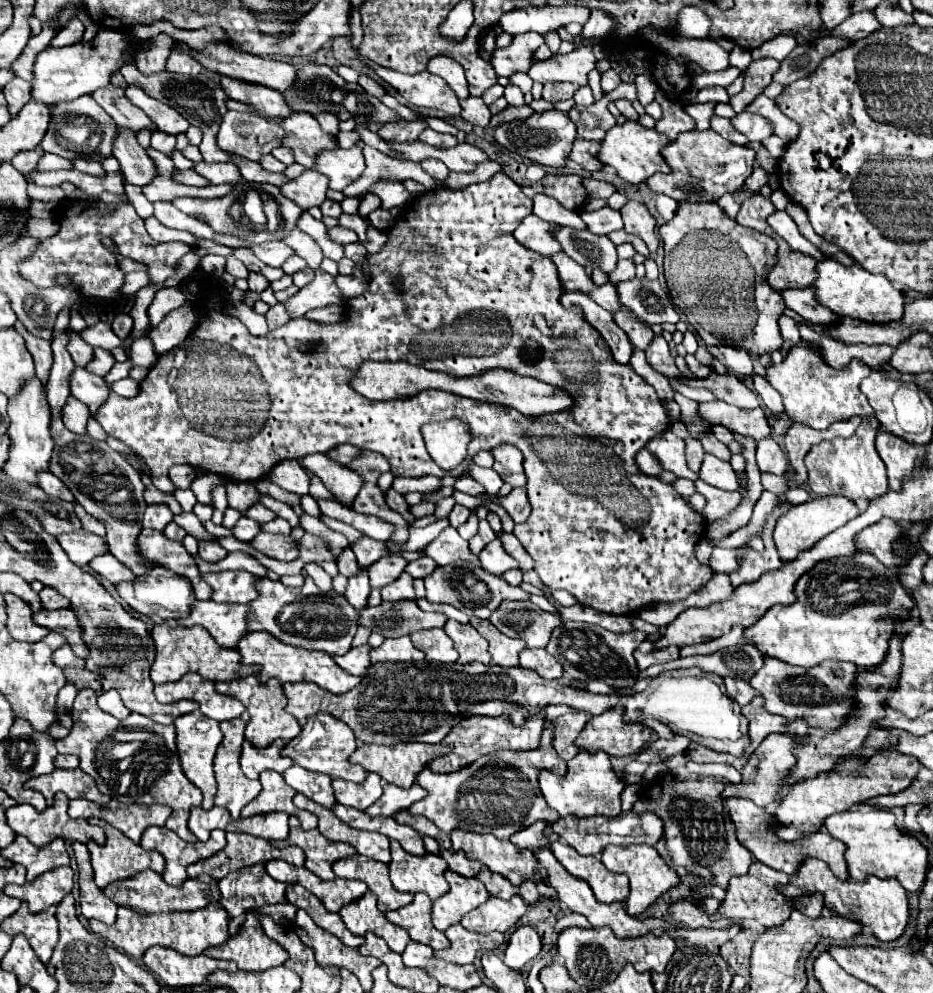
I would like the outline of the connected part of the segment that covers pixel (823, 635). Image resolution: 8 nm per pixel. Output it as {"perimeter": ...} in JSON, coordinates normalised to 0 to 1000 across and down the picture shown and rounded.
{"perimeter":[[[920,556],[911,562],[892,562],[885,566],[877,566],[877,570],[868,572],[851,590],[853,606],[847,610],[827,610],[808,630],[797,634],[797,640],[806,645],[817,661],[834,663],[845,669],[875,671],[881,665],[907,665],[924,673],[937,673],[945,667],[952,655],[952,642],[958,636],[956,626],[941,626],[945,620],[973,622],[973,612],[980,610],[973,596],[962,586],[962,574],[950,572],[935,558]]]}

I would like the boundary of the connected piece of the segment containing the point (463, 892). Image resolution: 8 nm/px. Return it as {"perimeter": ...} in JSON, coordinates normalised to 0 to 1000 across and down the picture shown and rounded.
{"perimeter":[[[478,876],[478,888],[482,896],[463,910],[463,928],[474,939],[525,904],[512,884],[495,884],[493,880]]]}

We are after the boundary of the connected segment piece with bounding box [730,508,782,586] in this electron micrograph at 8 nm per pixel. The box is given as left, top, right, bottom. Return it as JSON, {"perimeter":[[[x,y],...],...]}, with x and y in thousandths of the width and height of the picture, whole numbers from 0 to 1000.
{"perimeter":[[[832,512],[827,516],[827,520],[823,522],[821,530],[819,530],[819,548],[821,548],[819,558],[812,558],[808,554],[800,554],[795,558],[793,572],[782,578],[782,584],[785,584],[787,590],[808,586],[817,578],[821,578],[825,574],[834,574],[838,570],[838,566],[834,562],[834,556],[830,554],[830,546],[827,546],[827,536],[830,536],[830,530],[832,530],[832,524],[836,522],[836,518],[838,518],[838,512]]]}

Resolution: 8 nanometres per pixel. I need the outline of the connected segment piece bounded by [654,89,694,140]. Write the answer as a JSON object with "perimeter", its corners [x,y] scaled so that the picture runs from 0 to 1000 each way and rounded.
{"perimeter":[[[705,90],[702,102],[704,102],[712,111],[712,117],[703,123],[703,129],[707,135],[714,135],[718,141],[725,141],[729,133],[744,131],[744,121],[733,113],[733,109],[725,103],[716,101],[711,92]]]}

